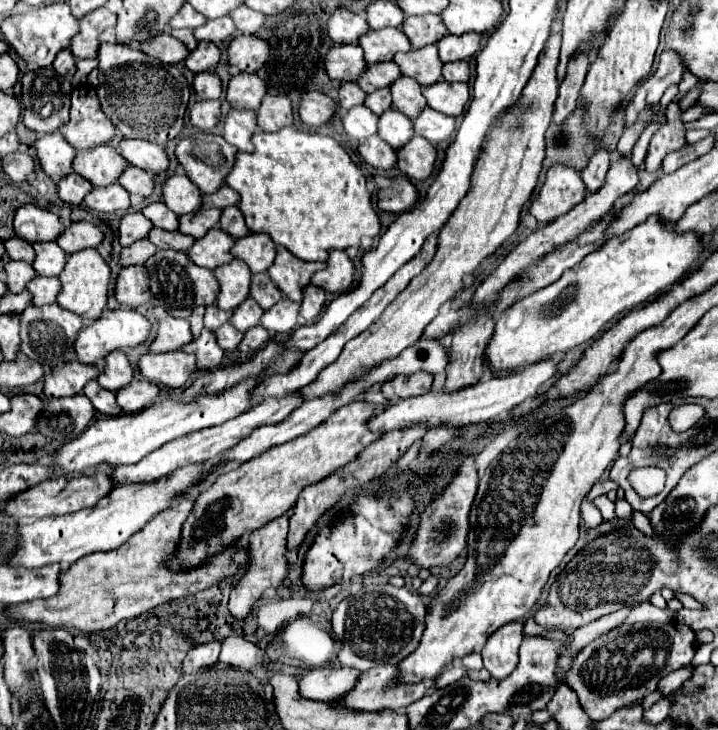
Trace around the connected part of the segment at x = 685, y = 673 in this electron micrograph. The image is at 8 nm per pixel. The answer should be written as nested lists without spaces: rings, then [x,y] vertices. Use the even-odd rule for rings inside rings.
[[[686,665],[686,667],[682,667],[682,669],[678,669],[678,671],[672,671],[666,679],[662,679],[662,683],[658,683],[656,691],[658,691],[660,695],[674,693],[674,691],[684,683],[684,681],[690,679],[692,671],[694,671],[694,665]]]

